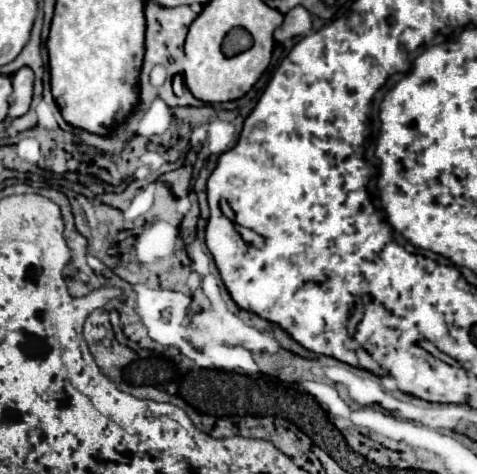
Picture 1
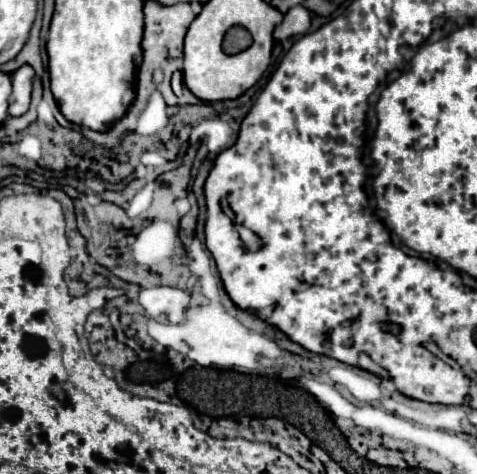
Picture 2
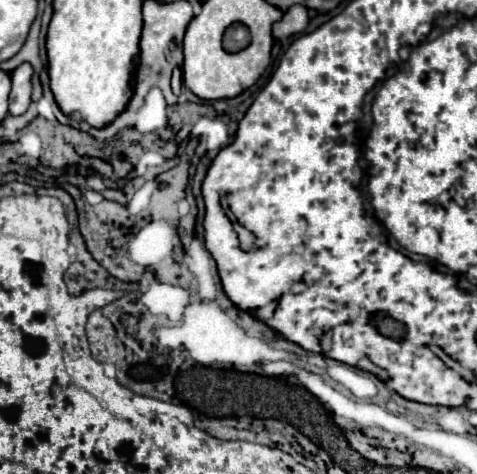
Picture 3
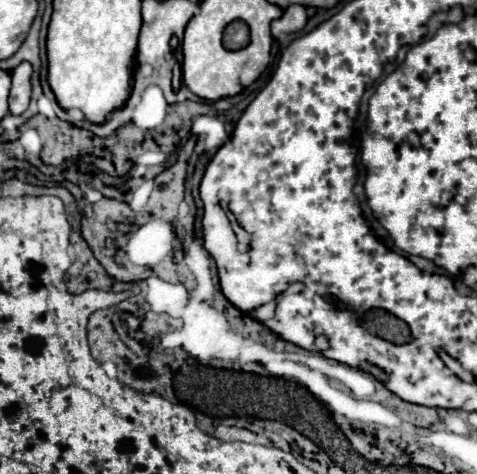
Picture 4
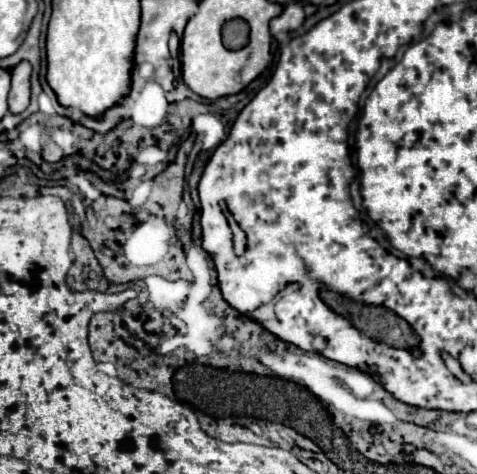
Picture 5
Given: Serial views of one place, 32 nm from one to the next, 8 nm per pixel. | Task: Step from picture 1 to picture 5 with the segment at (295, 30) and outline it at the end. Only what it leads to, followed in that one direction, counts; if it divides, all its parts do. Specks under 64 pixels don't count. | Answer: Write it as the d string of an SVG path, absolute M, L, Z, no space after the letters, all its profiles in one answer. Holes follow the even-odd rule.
M288 4L288 8L284 8L284 12L272 20L270 24L270 30L272 34L276 36L278 32L292 32L292 30L298 30L302 24L304 24L304 8L302 4Z

